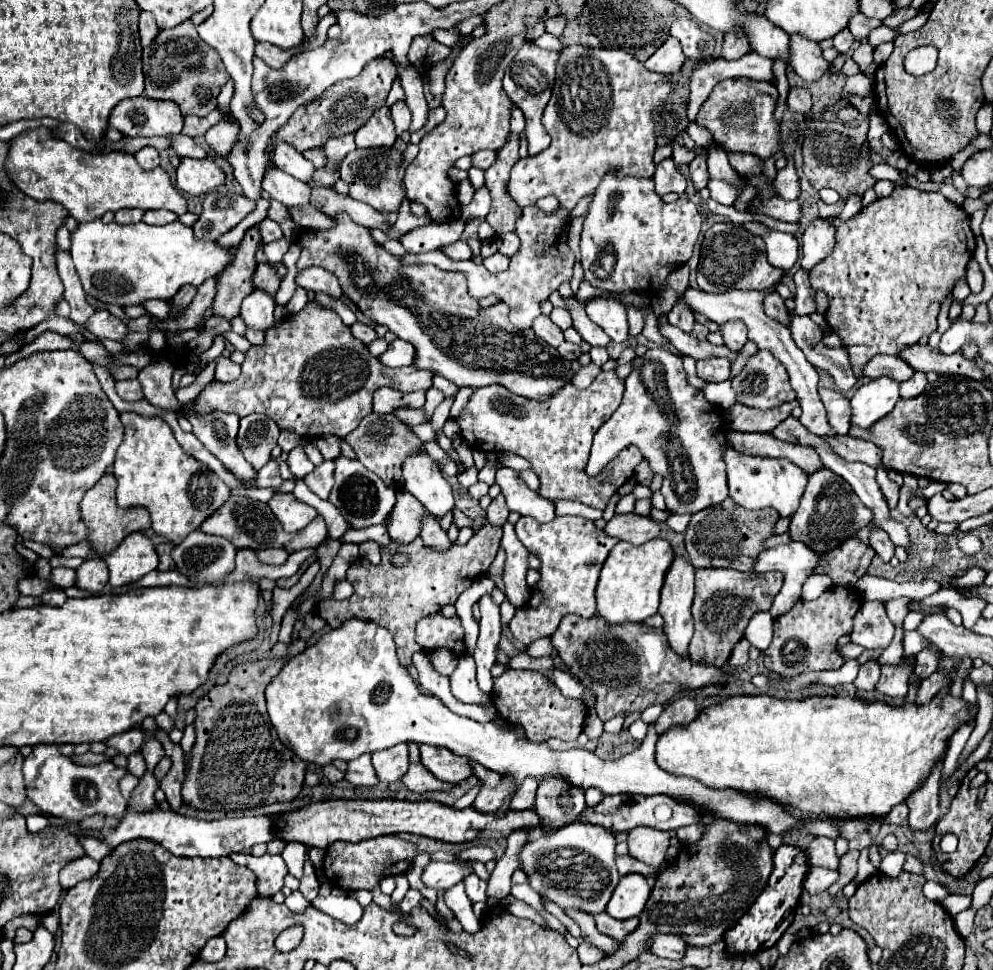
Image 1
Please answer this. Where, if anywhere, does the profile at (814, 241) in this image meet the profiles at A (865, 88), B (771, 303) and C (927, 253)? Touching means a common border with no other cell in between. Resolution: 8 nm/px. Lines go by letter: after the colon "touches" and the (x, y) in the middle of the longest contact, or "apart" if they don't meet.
A: apart
B: apart
C: touches (832, 249)

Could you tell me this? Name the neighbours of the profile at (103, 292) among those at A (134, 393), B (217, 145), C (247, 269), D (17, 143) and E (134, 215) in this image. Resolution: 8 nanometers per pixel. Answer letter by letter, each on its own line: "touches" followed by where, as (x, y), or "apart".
A: apart
B: apart
C: touches (228, 263)
D: touches (89, 220)
E: touches (127, 224)

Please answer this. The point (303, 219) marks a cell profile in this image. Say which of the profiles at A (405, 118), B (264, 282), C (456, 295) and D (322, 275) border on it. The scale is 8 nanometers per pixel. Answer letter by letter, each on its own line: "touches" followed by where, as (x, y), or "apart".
A: apart
B: apart
C: touches (321, 229)
D: apart

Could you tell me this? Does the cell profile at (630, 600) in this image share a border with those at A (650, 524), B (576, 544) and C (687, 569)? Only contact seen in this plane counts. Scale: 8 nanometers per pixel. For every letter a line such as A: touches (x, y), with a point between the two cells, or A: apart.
A: touches (638, 544)
B: touches (599, 574)
C: touches (663, 582)

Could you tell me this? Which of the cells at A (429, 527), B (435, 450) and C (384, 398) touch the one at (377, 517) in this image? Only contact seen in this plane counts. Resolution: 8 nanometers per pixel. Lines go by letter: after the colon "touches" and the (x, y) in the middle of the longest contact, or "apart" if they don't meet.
A: apart
B: apart
C: apart

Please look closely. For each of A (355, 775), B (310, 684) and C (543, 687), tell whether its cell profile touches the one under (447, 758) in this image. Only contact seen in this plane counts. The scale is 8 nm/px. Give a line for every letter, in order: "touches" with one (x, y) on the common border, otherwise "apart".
A: apart
B: touches (446, 748)
C: apart

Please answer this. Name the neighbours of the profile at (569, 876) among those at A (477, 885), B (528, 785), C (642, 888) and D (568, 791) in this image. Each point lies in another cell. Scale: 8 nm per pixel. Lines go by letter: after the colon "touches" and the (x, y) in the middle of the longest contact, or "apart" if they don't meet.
A: apart
B: apart
C: touches (612, 893)
D: touches (565, 824)

